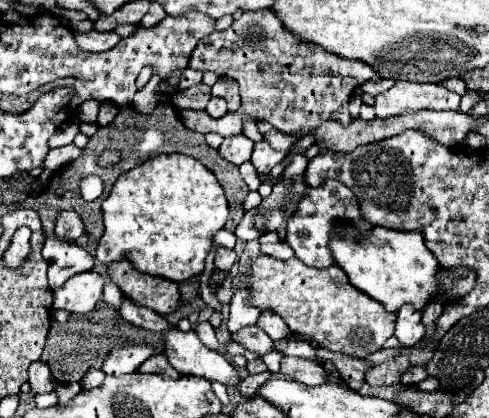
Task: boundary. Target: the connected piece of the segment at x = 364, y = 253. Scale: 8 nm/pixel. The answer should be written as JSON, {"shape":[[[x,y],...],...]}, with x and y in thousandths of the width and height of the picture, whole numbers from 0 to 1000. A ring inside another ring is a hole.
{"shape":[[[695,536],[691,555],[695,569],[679,569],[671,579],[683,627],[712,656],[720,684],[785,727],[793,746],[814,746],[822,727],[843,727],[851,742],[863,742],[879,718],[908,703],[904,684],[888,665],[896,627],[867,589],[859,555],[822,555],[785,541],[736,550],[720,536]],[[720,555],[724,569],[708,569]]]}

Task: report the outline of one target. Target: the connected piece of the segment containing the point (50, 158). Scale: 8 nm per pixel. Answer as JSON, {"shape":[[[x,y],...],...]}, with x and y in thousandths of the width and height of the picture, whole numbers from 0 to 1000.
{"shape":[[[135,344],[135,349],[127,349],[127,354],[110,354],[110,359],[102,359],[86,397],[90,397],[90,402],[102,402],[102,407],[119,407],[123,397],[143,392],[143,388],[155,383],[160,373],[168,373],[168,354]]]}

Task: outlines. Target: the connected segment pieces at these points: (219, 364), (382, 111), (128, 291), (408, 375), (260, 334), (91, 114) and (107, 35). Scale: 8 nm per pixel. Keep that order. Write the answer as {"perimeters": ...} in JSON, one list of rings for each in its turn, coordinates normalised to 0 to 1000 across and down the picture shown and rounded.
{"perimeters":[[[[360,775],[335,794],[335,847],[368,895],[405,895],[483,933],[495,914],[483,880],[442,837],[421,833],[397,789],[372,794]]],[[[814,191],[798,215],[769,230],[769,278],[798,282],[834,273],[859,258],[879,263],[937,263],[941,230],[908,201],[855,201]]],[[[262,622],[221,632],[221,656],[258,708],[266,708],[286,732],[319,742],[331,756],[356,746],[368,732],[368,694],[360,675],[282,651]]],[[[843,876],[834,880],[830,890],[822,890],[818,900],[818,914],[830,919],[830,923],[843,923],[843,919],[855,919],[871,904],[871,890],[867,890],[867,876]]],[[[503,780],[491,794],[474,799],[474,809],[483,818],[491,818],[503,837],[524,842],[528,852],[544,852],[548,842],[560,837],[560,813],[540,789],[532,789],[528,780]]],[[[176,239],[176,244],[160,258],[160,282],[164,282],[168,292],[196,292],[200,258],[204,258],[204,244],[196,244],[196,239]]],[[[147,77],[155,105],[176,124],[217,124],[221,115],[233,115],[245,100],[245,86],[237,77]]]]}

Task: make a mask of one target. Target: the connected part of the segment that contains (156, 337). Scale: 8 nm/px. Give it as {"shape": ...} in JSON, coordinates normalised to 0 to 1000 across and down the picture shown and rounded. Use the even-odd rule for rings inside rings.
{"shape":[[[200,727],[184,751],[176,756],[160,756],[160,751],[143,751],[139,770],[119,775],[110,770],[102,794],[98,794],[98,813],[90,828],[90,842],[82,852],[82,861],[98,866],[106,900],[115,914],[135,919],[135,914],[164,914],[172,900],[172,885],[180,880],[209,880],[209,866],[217,861],[217,852],[225,847],[229,833],[241,828],[270,828],[270,823],[290,823],[290,828],[307,828],[319,842],[331,837],[331,809],[323,794],[274,780],[266,770],[258,770],[237,737],[221,732],[221,727]],[[160,852],[155,871],[147,871],[143,885],[135,885],[135,856]]]}

